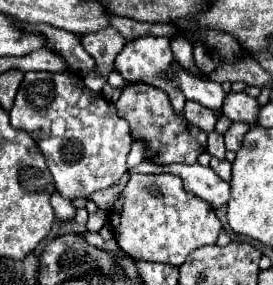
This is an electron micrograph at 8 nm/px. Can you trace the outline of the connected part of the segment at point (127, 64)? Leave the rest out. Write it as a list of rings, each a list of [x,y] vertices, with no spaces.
[[[141,36],[141,38],[125,44],[125,48],[121,50],[121,54],[115,60],[115,70],[129,84],[137,82],[137,84],[149,84],[149,86],[157,86],[157,88],[165,90],[173,102],[173,108],[177,112],[181,112],[183,104],[185,104],[185,96],[181,96],[181,90],[177,88],[175,80],[169,80],[169,72],[171,72],[173,62],[175,62],[175,58],[173,58],[173,52],[169,46],[169,38],[165,38],[165,36]]]

